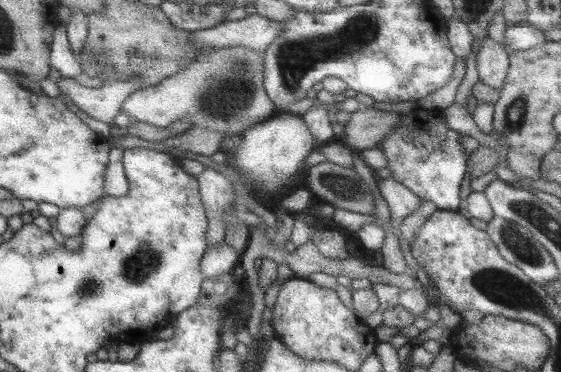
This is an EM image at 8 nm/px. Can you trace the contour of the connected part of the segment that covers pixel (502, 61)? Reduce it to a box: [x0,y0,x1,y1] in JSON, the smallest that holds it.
[475,38,509,91]

